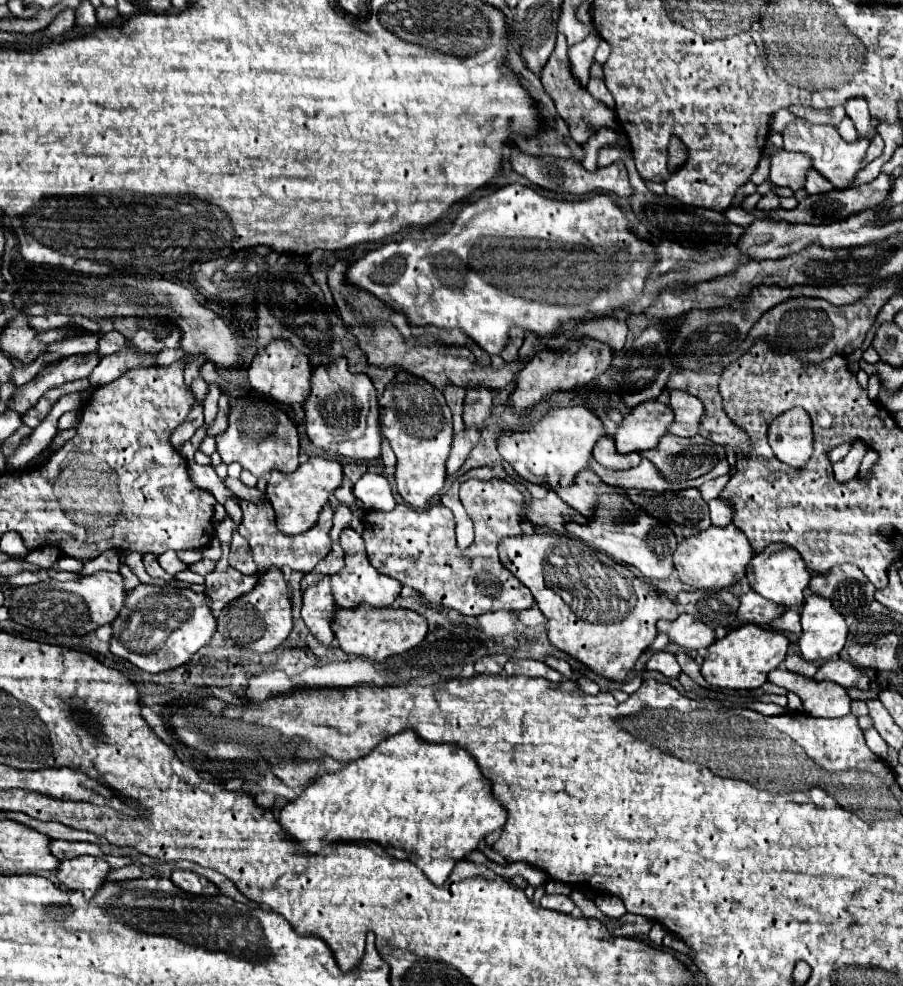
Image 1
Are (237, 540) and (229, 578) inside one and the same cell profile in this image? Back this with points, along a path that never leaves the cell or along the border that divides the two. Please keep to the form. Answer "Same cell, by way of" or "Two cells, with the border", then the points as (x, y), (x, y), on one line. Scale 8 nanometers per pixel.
Two cells, with the border (230, 546), (229, 556), (233, 568), (236, 568), (240, 573), (245, 574), (259, 573), (260, 571)

